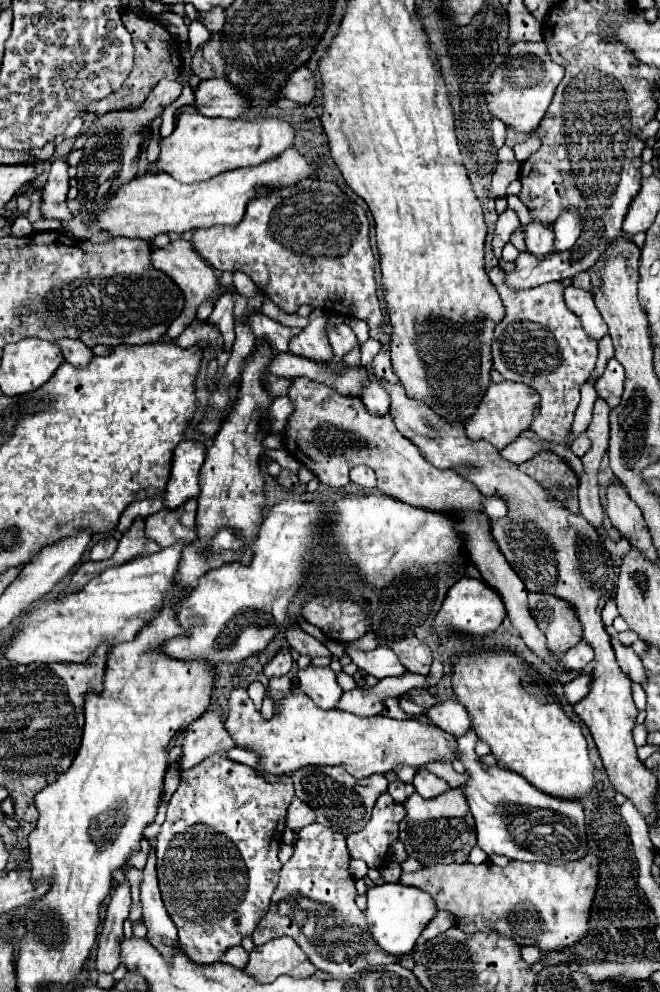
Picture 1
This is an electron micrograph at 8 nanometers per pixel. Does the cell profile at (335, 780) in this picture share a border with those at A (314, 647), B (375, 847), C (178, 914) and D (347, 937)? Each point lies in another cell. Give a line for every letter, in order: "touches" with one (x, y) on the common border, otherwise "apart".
A: apart
B: touches (369, 818)
C: touches (292, 784)
D: touches (330, 828)

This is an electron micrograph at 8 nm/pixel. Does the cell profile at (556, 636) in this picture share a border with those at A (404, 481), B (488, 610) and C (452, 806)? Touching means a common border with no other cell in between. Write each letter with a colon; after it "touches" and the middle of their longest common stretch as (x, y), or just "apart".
A: touches (537, 623)
B: apart
C: apart

